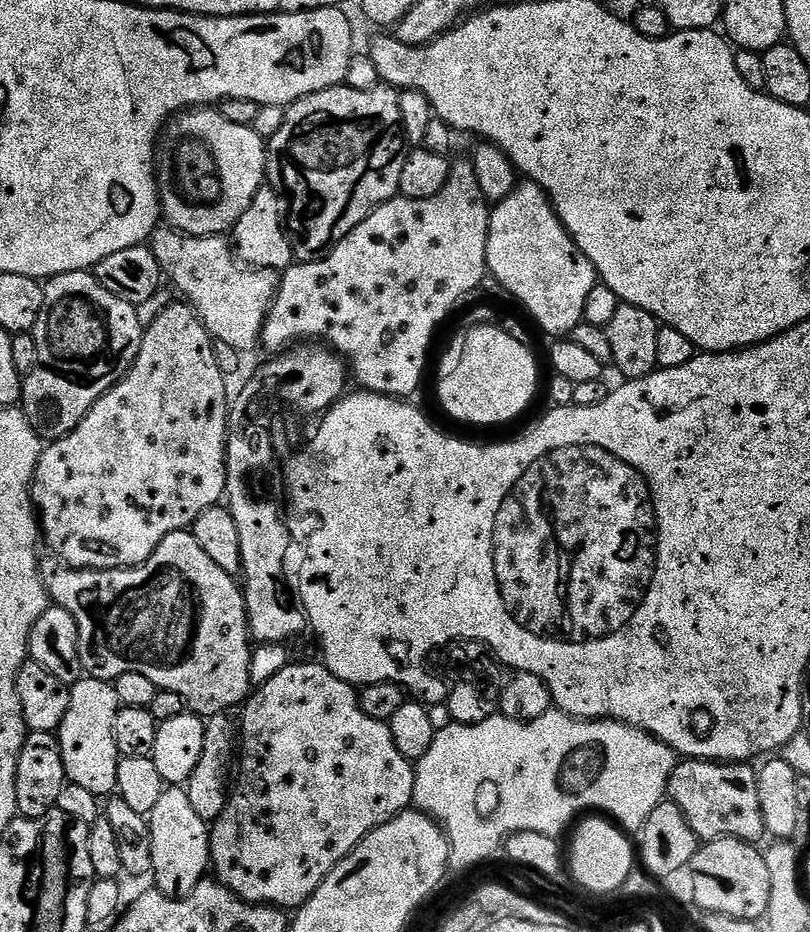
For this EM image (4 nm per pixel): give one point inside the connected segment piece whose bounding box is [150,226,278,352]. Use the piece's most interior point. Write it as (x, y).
(232, 300)

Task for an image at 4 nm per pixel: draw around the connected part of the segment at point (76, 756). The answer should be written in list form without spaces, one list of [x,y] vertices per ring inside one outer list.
[[[85,678],[70,688],[70,710],[62,718],[58,733],[62,762],[68,780],[75,787],[86,790],[98,798],[108,798],[116,792],[118,766],[122,759],[114,742],[114,718],[121,707],[115,683]]]

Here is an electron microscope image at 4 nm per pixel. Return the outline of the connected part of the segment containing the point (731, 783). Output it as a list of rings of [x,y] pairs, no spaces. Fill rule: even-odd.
[[[684,758],[670,774],[667,799],[686,814],[697,840],[707,842],[721,836],[760,842],[765,839],[762,805],[758,802],[757,769],[748,762],[721,762]]]

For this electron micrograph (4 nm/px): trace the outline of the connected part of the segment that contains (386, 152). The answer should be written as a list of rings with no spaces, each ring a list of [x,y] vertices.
[[[347,86],[327,88],[295,100],[286,108],[286,122],[278,134],[266,142],[267,183],[286,201],[286,227],[292,239],[292,254],[299,263],[320,260],[354,226],[387,200],[396,199],[402,182],[402,166],[406,155],[404,130],[401,128],[400,92],[391,86],[370,90],[354,90]]]

